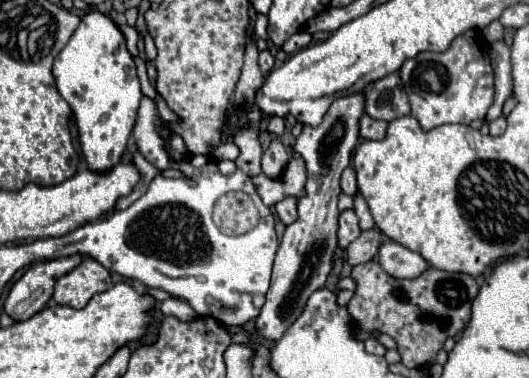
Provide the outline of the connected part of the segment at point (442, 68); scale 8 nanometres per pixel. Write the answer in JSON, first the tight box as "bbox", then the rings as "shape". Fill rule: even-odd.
{"bbox":[399,29,495,131],"shape":[[[477,29],[459,35],[443,53],[423,51],[417,57],[407,59],[399,69],[399,75],[409,95],[411,115],[425,131],[445,123],[471,125],[475,119],[485,119],[487,109],[493,103],[495,89],[489,43]]]}

